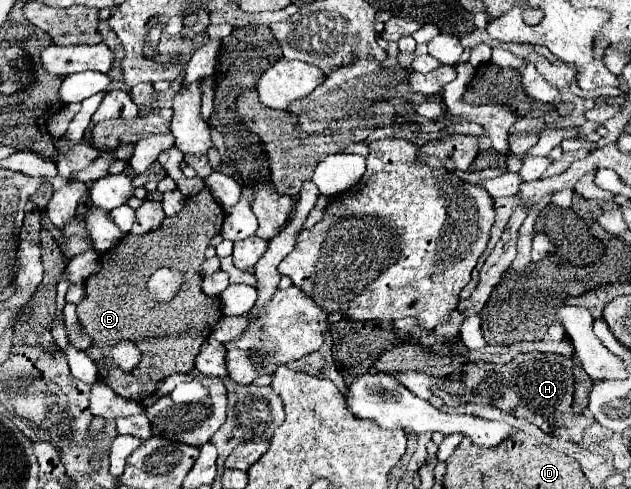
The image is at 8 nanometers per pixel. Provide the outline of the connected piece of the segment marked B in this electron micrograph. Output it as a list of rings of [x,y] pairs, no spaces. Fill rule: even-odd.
[[[187,198],[183,210],[171,218],[165,218],[163,224],[153,232],[147,234],[127,234],[123,236],[115,248],[107,250],[101,254],[99,264],[101,270],[93,276],[89,276],[85,280],[87,286],[87,296],[85,300],[77,306],[77,316],[79,322],[83,324],[83,332],[91,338],[91,348],[87,348],[87,356],[93,358],[95,364],[103,364],[103,368],[107,370],[107,376],[103,378],[119,396],[127,398],[127,400],[135,400],[141,402],[147,396],[151,396],[155,392],[157,382],[161,382],[163,378],[177,374],[177,372],[189,372],[195,366],[195,356],[199,354],[201,344],[211,336],[213,326],[217,324],[217,320],[221,318],[221,300],[203,294],[201,290],[201,262],[205,260],[205,250],[209,246],[209,240],[221,232],[221,224],[223,224],[223,210],[221,206],[215,202],[215,198]],[[157,268],[175,268],[183,274],[183,284],[179,288],[179,292],[175,294],[173,300],[167,302],[157,302],[151,298],[151,294],[147,292],[147,280],[149,276],[157,270]],[[119,342],[133,342],[143,358],[139,360],[139,364],[131,370],[131,372],[123,372],[117,368],[117,364],[111,360],[111,348]]]

